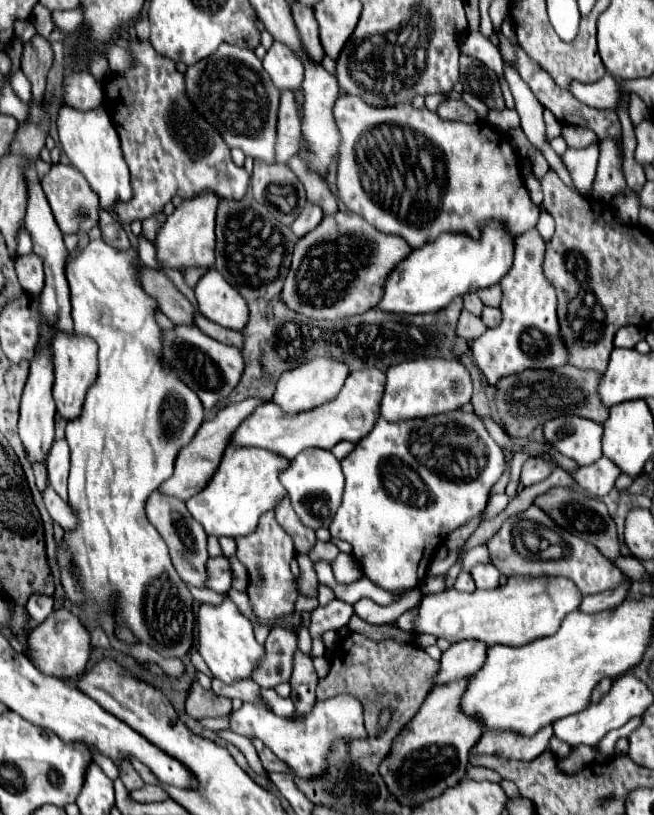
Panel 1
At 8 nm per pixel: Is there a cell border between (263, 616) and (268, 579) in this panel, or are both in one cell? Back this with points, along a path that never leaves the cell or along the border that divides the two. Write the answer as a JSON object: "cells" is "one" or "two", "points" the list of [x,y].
{"cells":"one","points":[[272,599]]}

